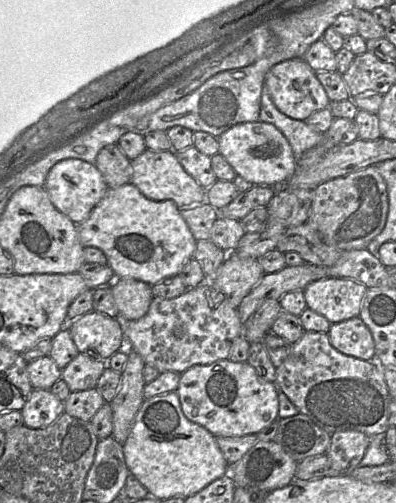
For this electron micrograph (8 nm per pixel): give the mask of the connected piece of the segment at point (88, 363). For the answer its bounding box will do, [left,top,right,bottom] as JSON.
[62,352,107,392]

